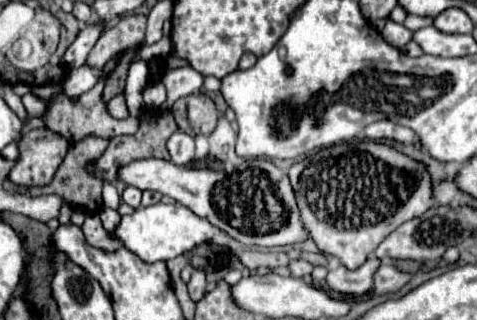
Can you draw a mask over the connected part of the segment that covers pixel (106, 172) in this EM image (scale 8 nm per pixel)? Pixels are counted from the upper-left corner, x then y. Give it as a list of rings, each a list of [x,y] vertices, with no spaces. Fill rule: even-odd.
[[[151,108],[151,118],[145,120],[139,128],[137,134],[133,136],[115,136],[109,142],[109,148],[105,150],[105,154],[97,160],[97,164],[93,168],[89,168],[95,176],[107,180],[107,182],[115,182],[119,178],[119,166],[127,166],[127,162],[133,160],[143,160],[143,158],[163,158],[163,160],[171,160],[171,156],[167,154],[165,142],[167,138],[177,130],[175,118],[171,114],[161,114],[157,108]]]

